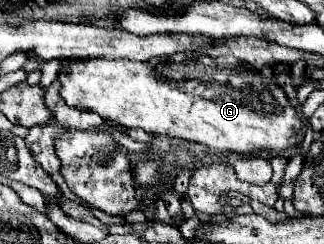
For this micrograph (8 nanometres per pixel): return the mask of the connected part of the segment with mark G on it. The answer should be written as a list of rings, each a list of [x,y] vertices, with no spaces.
[[[176,53],[170,57],[154,57],[150,61],[138,63],[138,61],[128,61],[128,59],[120,59],[120,61],[108,61],[108,59],[88,59],[88,61],[70,61],[64,63],[58,69],[58,81],[60,81],[60,97],[66,101],[66,105],[76,107],[76,109],[84,109],[84,111],[92,111],[98,113],[102,119],[106,121],[114,121],[118,125],[124,127],[138,127],[144,129],[146,133],[154,133],[154,135],[170,135],[170,137],[180,137],[186,141],[198,141],[210,149],[218,149],[218,151],[236,151],[236,153],[260,153],[260,151],[268,151],[268,153],[282,153],[284,149],[298,145],[304,139],[304,123],[302,117],[296,113],[296,109],[290,105],[288,97],[284,95],[284,91],[272,81],[272,75],[268,75],[268,69],[256,69],[252,67],[248,61],[238,61],[234,57],[208,57],[208,55],[192,55],[192,53]]]

